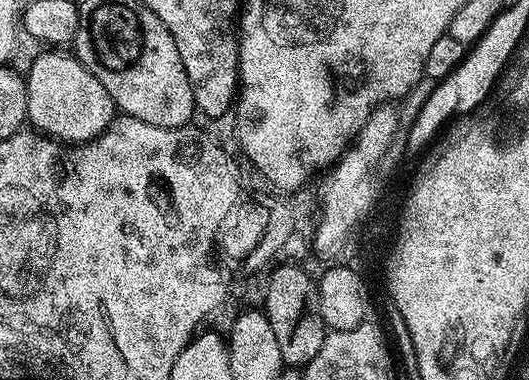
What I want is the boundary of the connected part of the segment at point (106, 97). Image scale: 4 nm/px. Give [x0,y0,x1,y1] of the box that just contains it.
[26,52,118,143]

